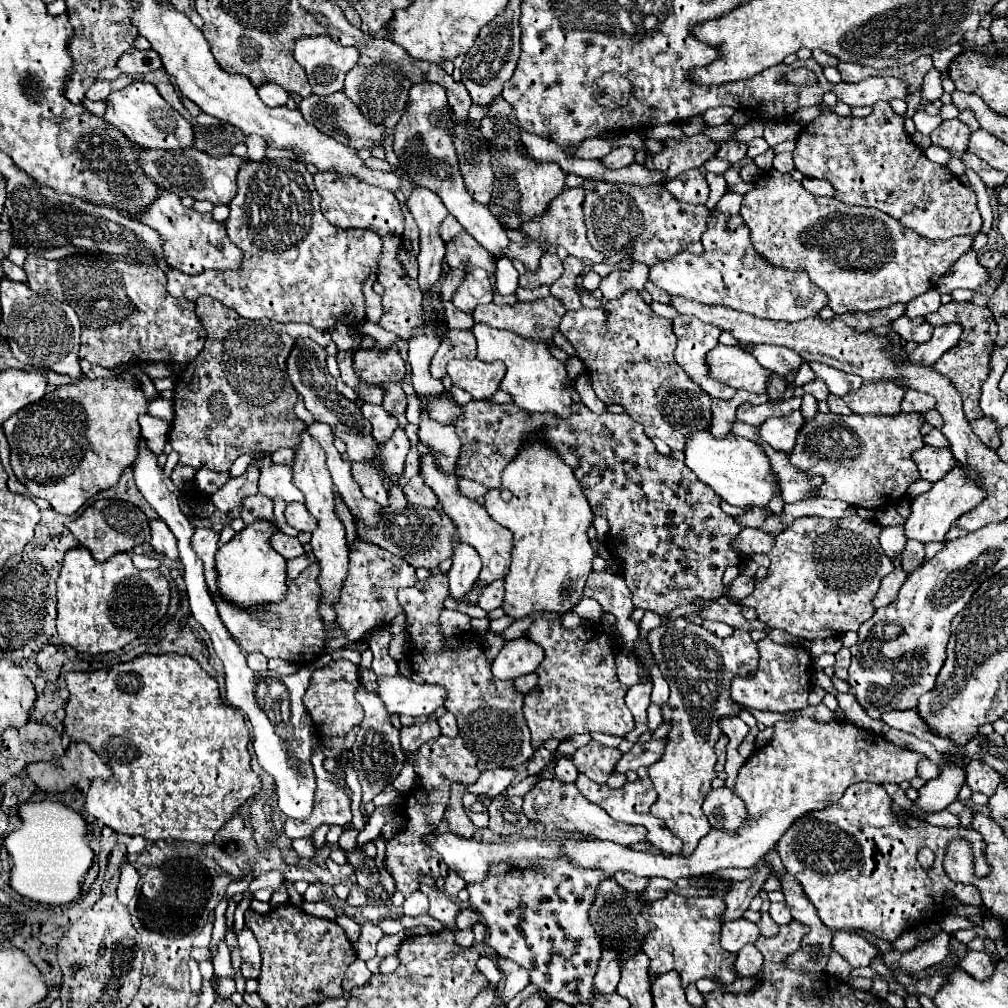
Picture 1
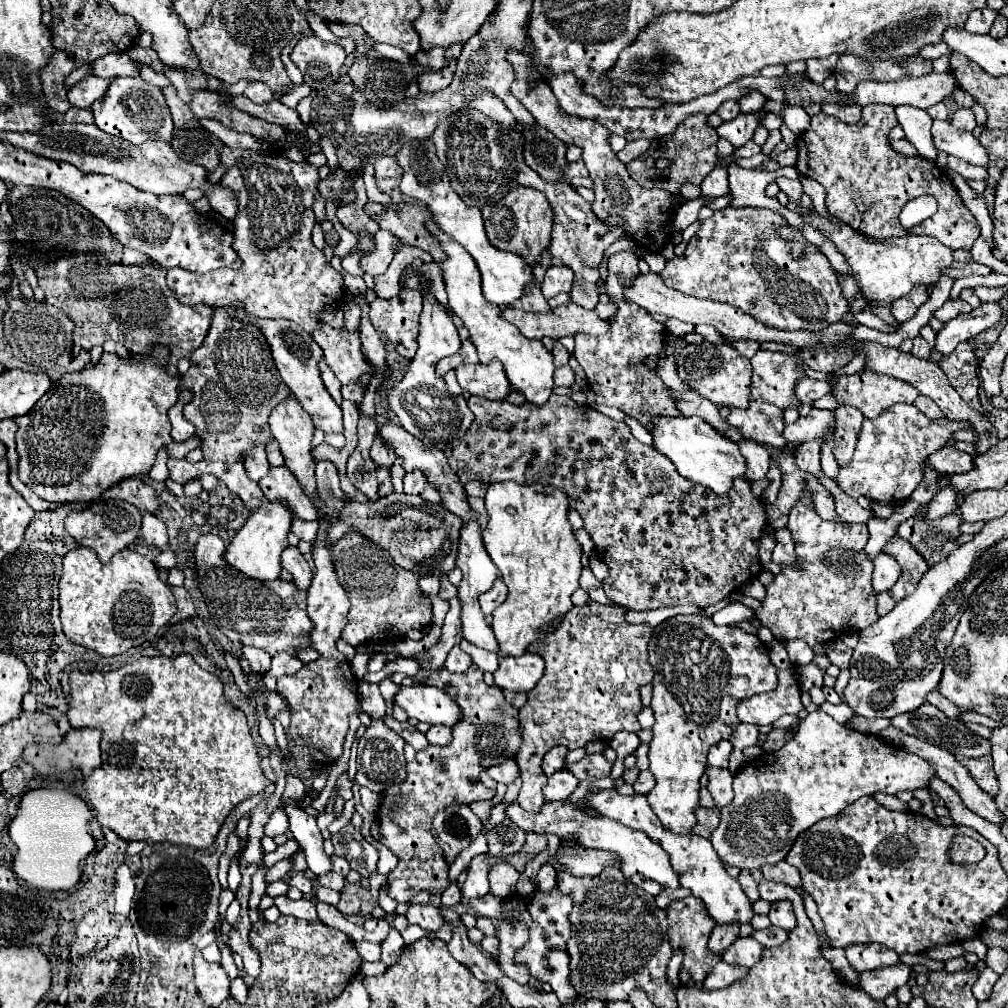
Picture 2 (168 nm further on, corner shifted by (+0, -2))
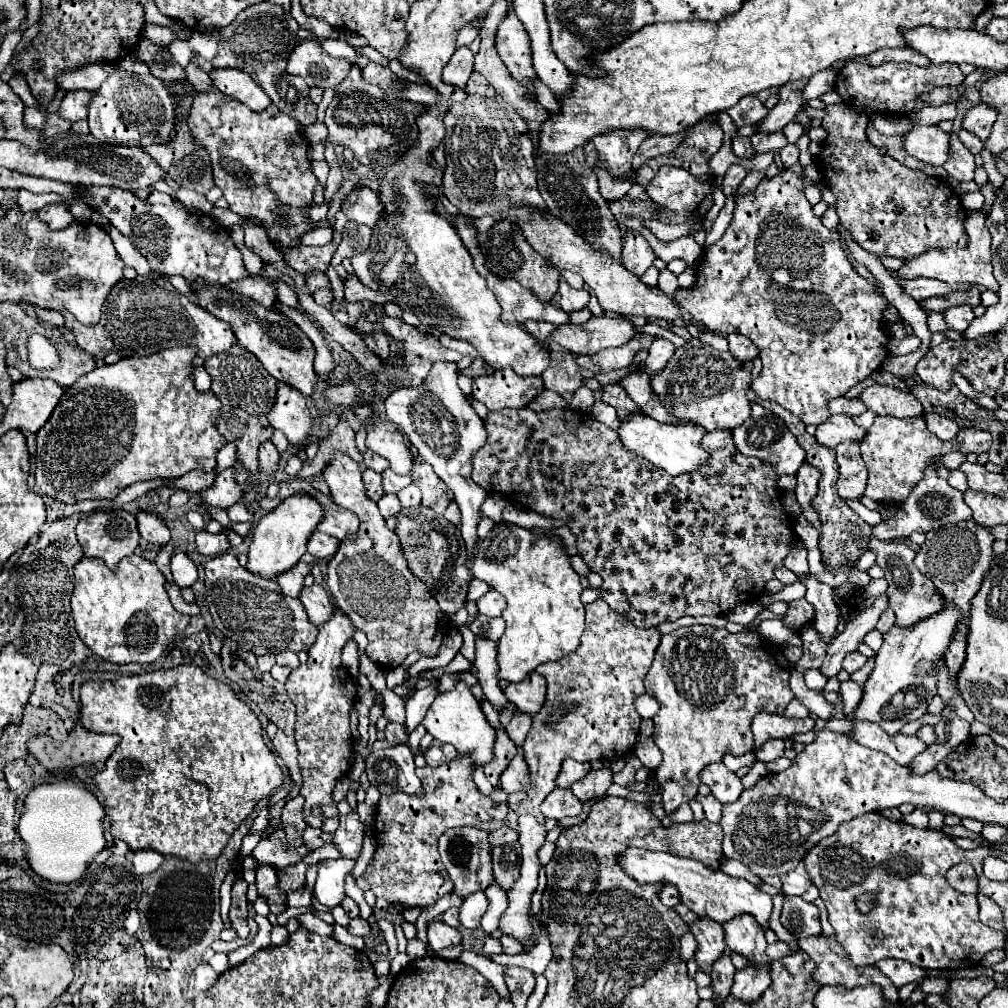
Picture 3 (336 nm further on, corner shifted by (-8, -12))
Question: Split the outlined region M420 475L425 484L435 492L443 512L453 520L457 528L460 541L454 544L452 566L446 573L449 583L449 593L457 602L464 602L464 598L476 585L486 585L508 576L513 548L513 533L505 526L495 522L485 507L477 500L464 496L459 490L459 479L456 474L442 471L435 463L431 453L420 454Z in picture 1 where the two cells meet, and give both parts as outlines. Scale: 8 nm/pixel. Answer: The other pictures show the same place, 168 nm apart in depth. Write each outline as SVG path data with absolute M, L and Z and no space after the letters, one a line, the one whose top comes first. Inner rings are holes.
M431 453L420 454L420 475L425 484L435 492L438 502L441 503L443 512L453 520L457 528L457 534L460 541L469 544L475 548L482 561L481 573L477 577L476 585L486 585L499 579L505 579L508 576L511 564L511 552L513 548L513 533L505 526L495 522L489 513L486 513L485 507L479 504L477 500L472 500L464 496L459 490L459 479L456 474L442 471L435 463L434 456Z
M457 541L454 544L452 566L446 573L449 583L449 593L457 602L464 602L464 598L474 586L481 573L482 561L475 548Z

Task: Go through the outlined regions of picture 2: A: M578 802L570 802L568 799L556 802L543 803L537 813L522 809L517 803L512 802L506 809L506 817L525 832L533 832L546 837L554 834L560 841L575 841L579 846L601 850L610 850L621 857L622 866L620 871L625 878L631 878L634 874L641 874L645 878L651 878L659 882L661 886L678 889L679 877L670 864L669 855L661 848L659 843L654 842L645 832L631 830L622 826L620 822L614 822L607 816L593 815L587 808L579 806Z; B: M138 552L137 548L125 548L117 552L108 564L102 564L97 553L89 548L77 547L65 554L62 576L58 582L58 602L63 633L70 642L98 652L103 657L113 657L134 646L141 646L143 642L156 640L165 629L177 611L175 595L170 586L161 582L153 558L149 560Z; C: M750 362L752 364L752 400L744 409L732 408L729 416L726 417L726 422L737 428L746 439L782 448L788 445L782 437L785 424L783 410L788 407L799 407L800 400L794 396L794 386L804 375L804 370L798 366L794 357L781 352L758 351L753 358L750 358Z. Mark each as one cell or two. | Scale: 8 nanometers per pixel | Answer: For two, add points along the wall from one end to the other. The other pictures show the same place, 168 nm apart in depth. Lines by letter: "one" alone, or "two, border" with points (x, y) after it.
A: one
B: one
C: two, border (752, 399), (766, 401), (783, 409)

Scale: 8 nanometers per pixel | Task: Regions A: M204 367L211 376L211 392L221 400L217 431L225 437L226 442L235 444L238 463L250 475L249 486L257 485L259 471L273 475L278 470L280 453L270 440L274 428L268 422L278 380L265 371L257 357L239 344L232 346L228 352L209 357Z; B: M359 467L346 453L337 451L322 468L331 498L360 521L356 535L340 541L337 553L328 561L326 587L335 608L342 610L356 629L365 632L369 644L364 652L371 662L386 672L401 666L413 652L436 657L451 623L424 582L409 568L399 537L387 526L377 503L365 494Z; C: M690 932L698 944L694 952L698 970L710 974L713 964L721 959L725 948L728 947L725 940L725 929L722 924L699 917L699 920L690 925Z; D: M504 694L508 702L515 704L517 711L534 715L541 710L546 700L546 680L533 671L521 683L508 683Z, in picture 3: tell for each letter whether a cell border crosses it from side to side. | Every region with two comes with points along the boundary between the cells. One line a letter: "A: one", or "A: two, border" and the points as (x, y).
A: two, border (269, 440), (266, 439), (258, 447), (257, 463), (259, 470)
B: one
C: one
D: one

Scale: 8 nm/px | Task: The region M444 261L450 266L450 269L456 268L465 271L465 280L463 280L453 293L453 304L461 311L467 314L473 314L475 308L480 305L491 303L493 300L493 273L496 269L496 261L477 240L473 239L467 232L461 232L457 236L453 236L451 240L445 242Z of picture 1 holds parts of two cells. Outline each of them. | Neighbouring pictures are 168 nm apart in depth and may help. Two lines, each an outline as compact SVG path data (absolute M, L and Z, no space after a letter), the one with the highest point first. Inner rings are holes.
M461 232L445 242L444 261L450 269L456 268L467 271L471 268L484 268L486 272L493 274L496 269L496 261L477 240L467 232Z
M476 267L464 273L465 280L453 293L452 301L461 312L472 315L477 306L489 304L493 300L493 274Z

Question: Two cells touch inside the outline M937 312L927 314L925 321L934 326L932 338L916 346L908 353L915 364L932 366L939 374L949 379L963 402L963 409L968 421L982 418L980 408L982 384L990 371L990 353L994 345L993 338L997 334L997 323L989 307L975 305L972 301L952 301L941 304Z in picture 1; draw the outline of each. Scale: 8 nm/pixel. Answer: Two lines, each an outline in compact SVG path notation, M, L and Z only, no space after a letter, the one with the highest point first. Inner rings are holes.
M972 301L942 303L938 309L933 314L927 314L925 321L934 327L942 326L943 323L957 322L962 326L962 333L959 336L958 344L947 350L935 364L932 364L932 367L949 379L961 395L967 420L982 418L984 413L980 408L981 387L990 371L990 353L994 347L992 341L997 334L997 323L993 318L993 313L989 307L983 308L975 305Z
M957 322L943 323L933 329L932 338L916 346L908 353L909 358L915 364L935 364L947 350L954 348L958 344L959 336L962 333L962 326Z

